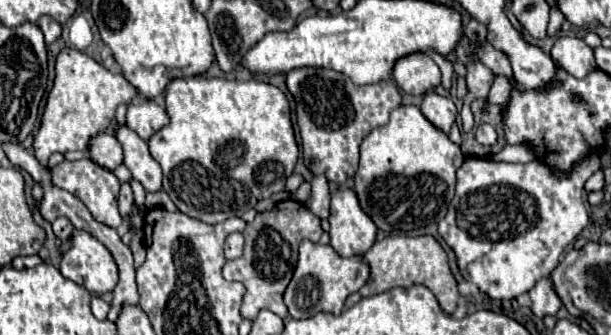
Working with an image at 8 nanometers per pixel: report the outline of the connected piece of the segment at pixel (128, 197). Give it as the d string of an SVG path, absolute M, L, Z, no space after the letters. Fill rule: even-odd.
M123 182L121 192L119 192L119 212L123 218L129 216L131 206L133 206L133 192L131 192L131 186L127 182Z

